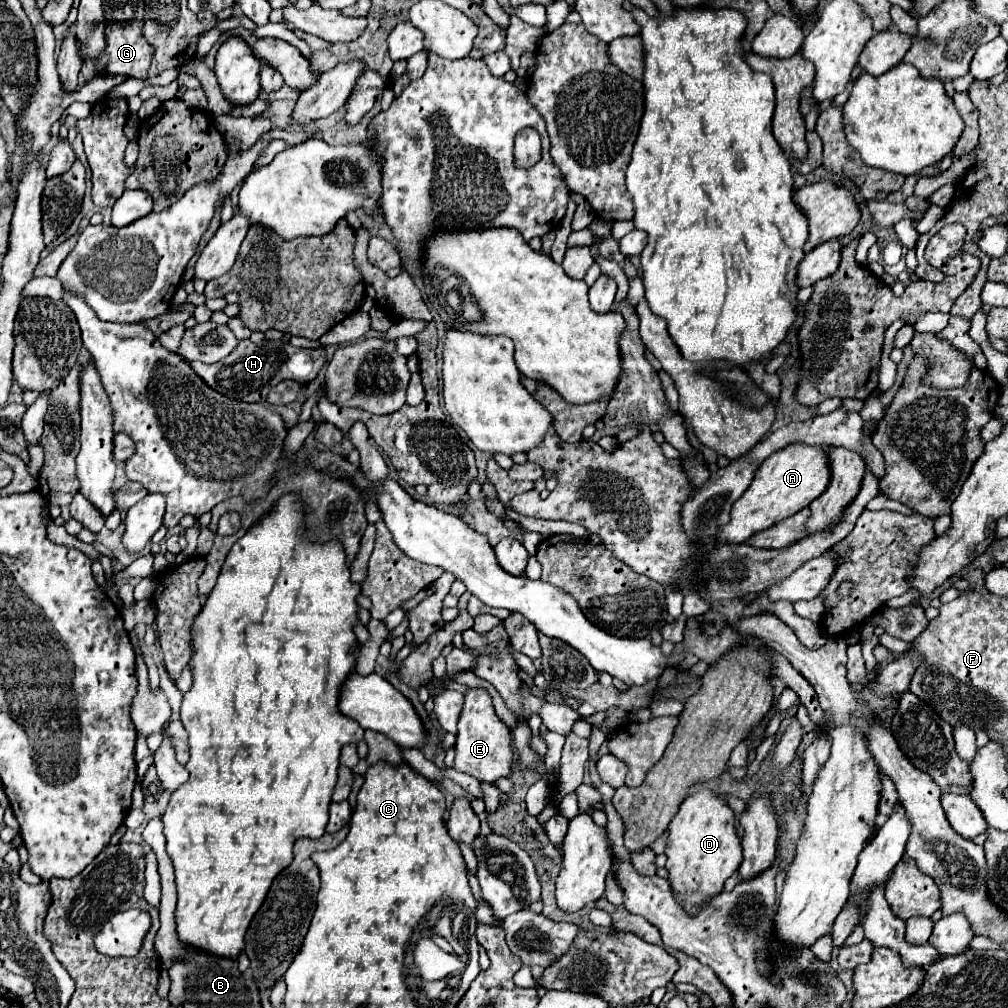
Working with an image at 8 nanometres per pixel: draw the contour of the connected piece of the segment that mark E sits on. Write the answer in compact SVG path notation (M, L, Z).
M468 688L464 694L464 706L458 718L454 768L458 772L476 776L480 782L494 782L496 778L508 776L512 770L512 758L514 758L510 740L512 740L510 728L496 716L492 696L484 688Z

